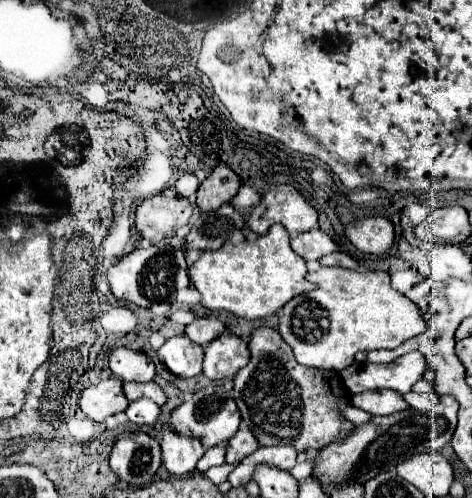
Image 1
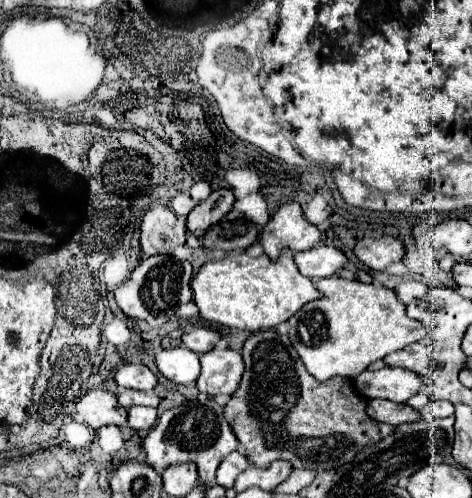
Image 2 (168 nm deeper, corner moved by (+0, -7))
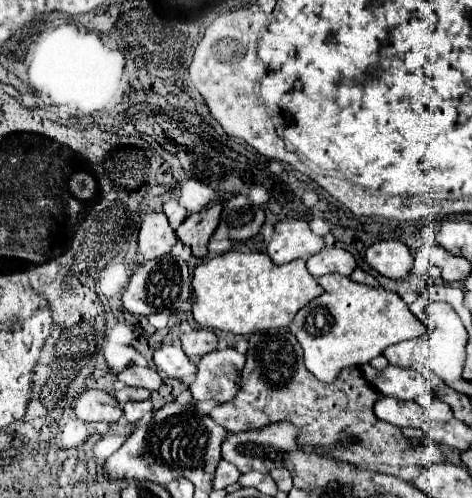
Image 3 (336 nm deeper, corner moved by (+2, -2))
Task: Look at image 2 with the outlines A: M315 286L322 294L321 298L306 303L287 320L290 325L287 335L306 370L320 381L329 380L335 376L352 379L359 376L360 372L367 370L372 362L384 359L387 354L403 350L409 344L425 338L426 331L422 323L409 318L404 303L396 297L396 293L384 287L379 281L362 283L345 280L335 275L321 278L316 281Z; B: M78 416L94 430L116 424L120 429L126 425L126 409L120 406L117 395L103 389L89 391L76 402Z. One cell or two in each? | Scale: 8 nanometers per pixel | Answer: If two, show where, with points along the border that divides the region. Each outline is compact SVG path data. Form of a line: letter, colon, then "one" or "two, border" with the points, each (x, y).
A: one
B: one

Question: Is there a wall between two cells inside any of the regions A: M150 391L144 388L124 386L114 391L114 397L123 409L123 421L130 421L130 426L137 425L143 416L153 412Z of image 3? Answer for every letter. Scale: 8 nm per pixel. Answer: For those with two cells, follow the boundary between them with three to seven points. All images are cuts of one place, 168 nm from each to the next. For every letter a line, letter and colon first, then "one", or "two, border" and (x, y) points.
A: two, border (148, 398), (128, 400), (121, 404)

